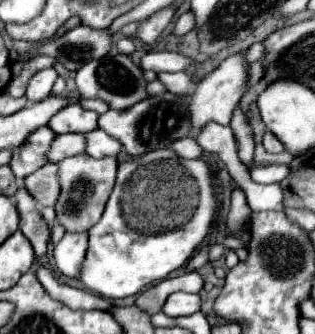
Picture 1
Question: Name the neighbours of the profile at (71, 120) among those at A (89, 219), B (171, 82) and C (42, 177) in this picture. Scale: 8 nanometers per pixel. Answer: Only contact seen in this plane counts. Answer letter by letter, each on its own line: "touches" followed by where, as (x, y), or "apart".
A: apart
B: apart
C: apart

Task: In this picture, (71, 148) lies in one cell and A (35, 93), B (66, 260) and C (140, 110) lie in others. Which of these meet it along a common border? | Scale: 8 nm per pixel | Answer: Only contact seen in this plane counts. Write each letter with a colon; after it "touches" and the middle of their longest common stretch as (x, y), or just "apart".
A: apart
B: apart
C: apart

